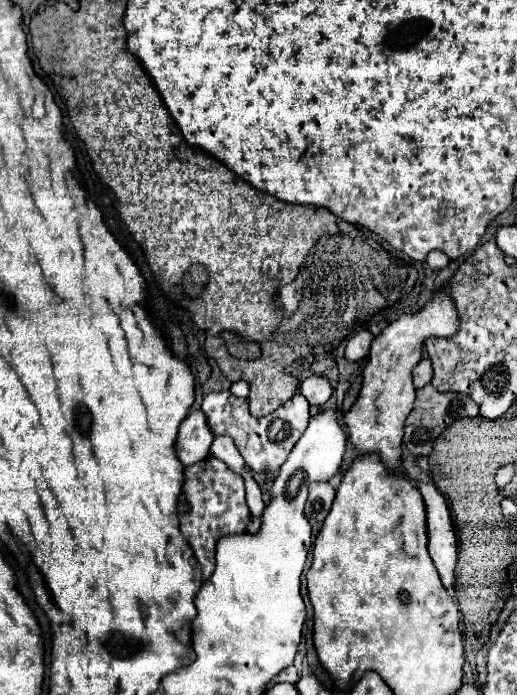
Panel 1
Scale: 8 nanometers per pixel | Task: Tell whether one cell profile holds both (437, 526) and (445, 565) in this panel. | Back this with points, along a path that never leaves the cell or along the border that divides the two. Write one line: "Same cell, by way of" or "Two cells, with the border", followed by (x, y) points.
Same cell, by way of (437, 545)

